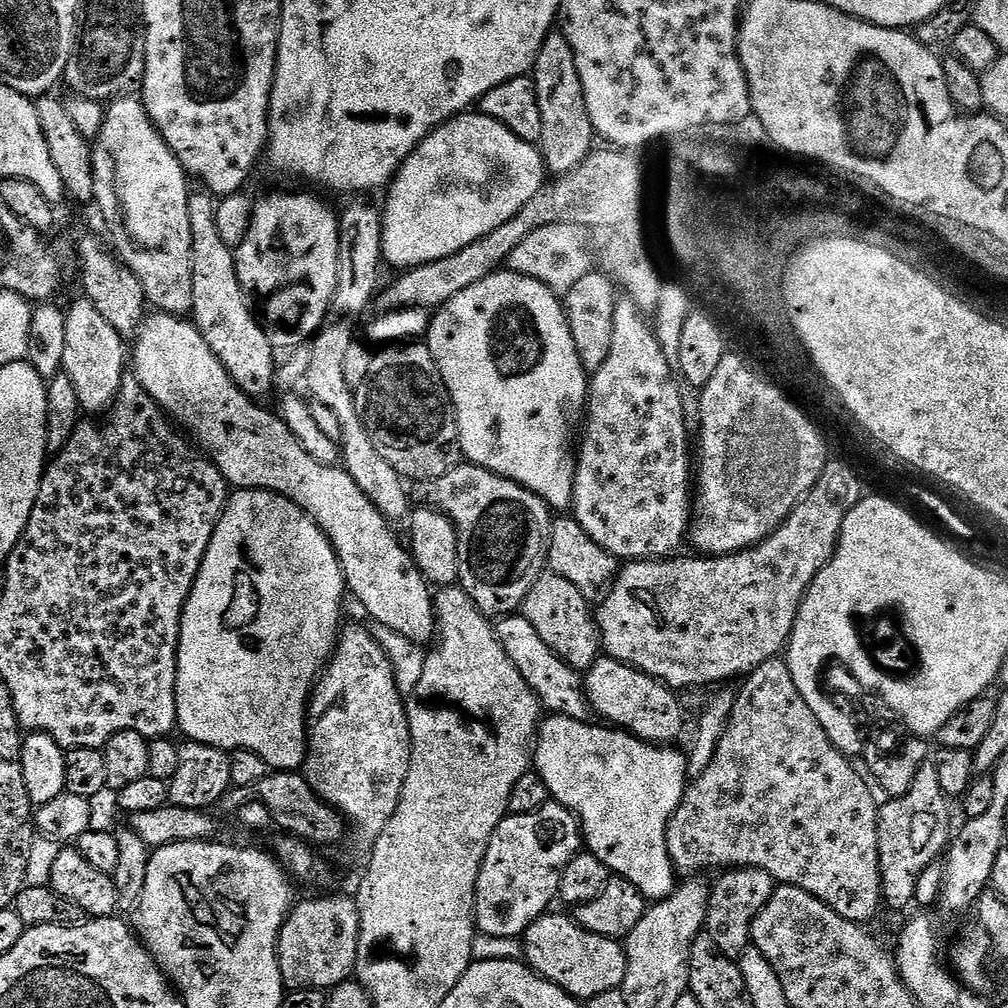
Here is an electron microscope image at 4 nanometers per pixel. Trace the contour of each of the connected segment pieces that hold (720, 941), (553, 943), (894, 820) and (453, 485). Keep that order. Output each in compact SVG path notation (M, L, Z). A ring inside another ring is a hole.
M733 868L721 871L719 875L716 885L713 883L710 888L706 934L714 938L714 946L718 946L726 958L739 961L741 954L751 945L754 918L758 918L766 902L770 902L778 882L766 874L766 870L757 868Z
M552 915L538 917L523 934L523 959L528 967L581 1002L586 1002L598 994L606 994L606 990L620 988L626 978L628 965L624 944L619 940L590 934L581 924L576 923L571 915Z
M935 763L923 764L910 782L904 796L888 798L879 805L876 818L878 858L880 859L880 890L885 905L904 908L916 899L919 876L937 863L950 843L948 832L949 797L938 783Z
M471 462L455 464L442 478L434 478L419 485L420 496L425 505L437 508L447 516L456 528L458 538L458 581L459 587L476 604L483 616L499 618L511 616L521 611L530 586L538 582L545 571L550 550L550 530L554 519L544 499L536 496L529 488L523 488L505 476L494 474Z

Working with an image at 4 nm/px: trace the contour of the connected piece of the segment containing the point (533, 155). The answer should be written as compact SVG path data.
M461 114L439 124L404 159L400 169L392 178L386 189L384 204L382 203L382 254L385 265L393 264L396 270L411 270L426 262L434 262L446 258L450 254L458 254L458 250L466 250L470 242L478 242L478 238L486 238L490 230L498 230L502 222L514 218L534 194L543 186L546 179L544 158L537 145L527 144L518 138L504 124L483 114Z

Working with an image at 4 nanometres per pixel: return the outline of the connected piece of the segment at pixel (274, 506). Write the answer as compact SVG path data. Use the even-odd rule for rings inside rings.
M236 490L229 495L224 506L224 513L216 524L214 534L208 543L206 554L200 563L194 586L188 595L188 601L180 623L180 645L176 651L176 723L179 731L185 732L185 737L194 742L209 744L225 750L245 748L258 758L268 763L269 769L291 772L303 765L308 755L308 705L310 693L327 663L332 658L336 648L338 633L341 631L340 607L346 597L344 575L336 557L336 551L327 536L309 516L294 502L276 492L263 490Z

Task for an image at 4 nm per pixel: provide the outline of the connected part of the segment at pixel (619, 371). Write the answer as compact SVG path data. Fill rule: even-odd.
M627 298L617 299L614 310L614 324L610 334L610 352L606 362L597 372L591 373L588 386L588 403L586 415L582 420L582 435L578 440L576 452L576 473L572 487L571 515L582 526L582 530L602 546L617 561L631 562L634 560L658 560L668 558L680 543L685 543L690 532L690 481L694 476L693 461L688 461L688 424L684 421L684 400L680 397L681 385L674 375L673 365L669 364L666 354L662 354L662 346L658 342L655 331L650 327L642 313Z

